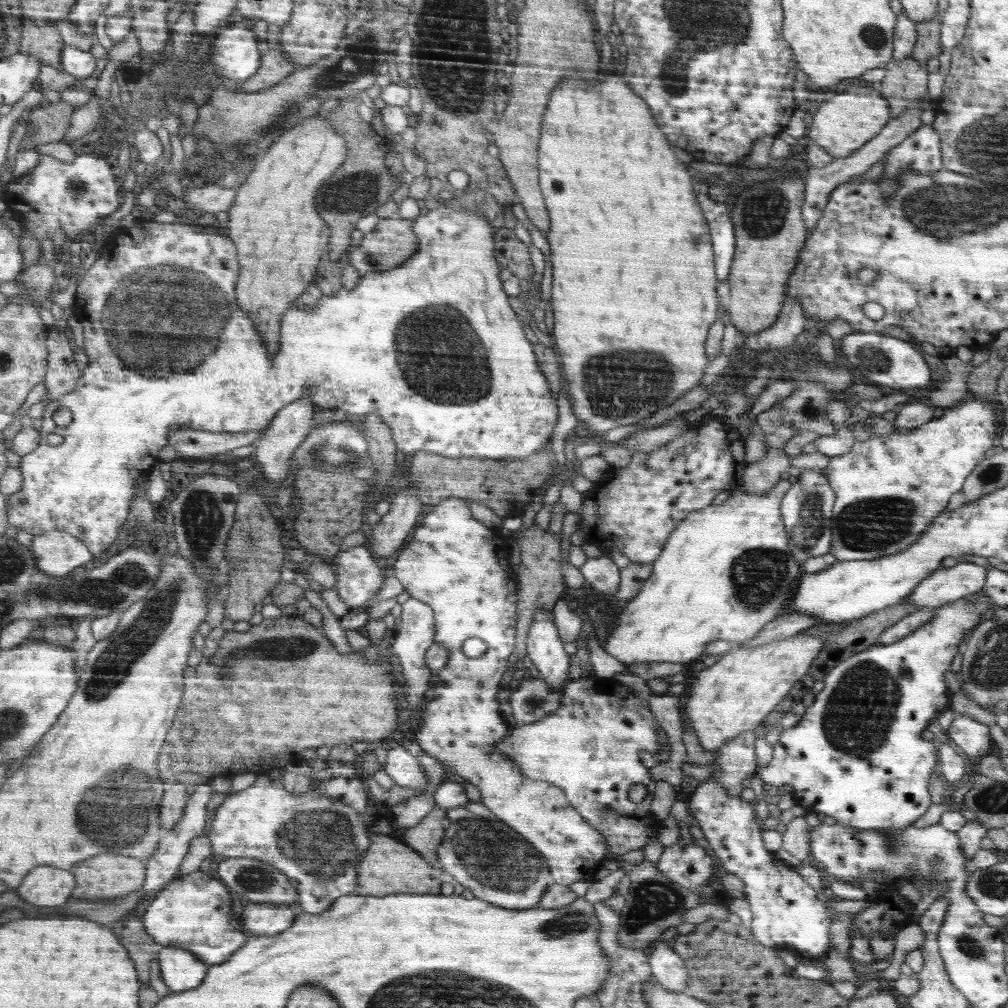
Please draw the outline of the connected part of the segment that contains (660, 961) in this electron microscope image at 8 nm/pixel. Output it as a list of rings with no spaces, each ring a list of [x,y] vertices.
[[[665,931],[658,940],[662,938],[664,942],[657,941],[654,952],[649,955],[653,977],[658,984],[668,988],[668,991],[684,993],[688,986],[688,969],[682,958],[673,950],[670,934]]]

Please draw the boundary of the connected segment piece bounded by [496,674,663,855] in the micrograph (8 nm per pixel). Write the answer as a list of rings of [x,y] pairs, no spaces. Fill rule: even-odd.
[[[597,675],[582,677],[577,681],[570,681],[562,694],[562,705],[551,715],[532,724],[524,724],[512,728],[508,736],[499,744],[497,750],[514,760],[523,770],[523,774],[535,780],[544,780],[563,789],[572,807],[582,814],[583,818],[593,828],[604,832],[608,844],[612,848],[610,854],[626,854],[632,850],[644,849],[654,834],[659,832],[662,825],[650,809],[651,795],[657,784],[650,776],[650,770],[642,764],[640,754],[659,754],[661,750],[658,741],[658,728],[663,730],[650,711],[648,701],[636,696],[634,691],[622,683],[612,681],[611,678],[600,678]],[[633,784],[643,784],[651,790],[640,803],[632,802],[628,797],[628,790]]]

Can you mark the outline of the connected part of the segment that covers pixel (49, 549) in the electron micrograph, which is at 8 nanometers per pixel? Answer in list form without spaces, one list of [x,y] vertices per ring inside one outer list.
[[[55,530],[44,535],[38,535],[34,538],[32,547],[36,553],[40,569],[56,576],[66,576],[81,571],[84,564],[88,564],[91,560],[94,561],[95,557],[90,547],[70,531]]]

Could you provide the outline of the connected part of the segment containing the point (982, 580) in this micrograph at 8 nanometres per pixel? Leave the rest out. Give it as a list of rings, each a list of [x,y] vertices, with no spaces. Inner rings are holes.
[[[968,562],[947,563],[923,580],[906,598],[920,608],[935,609],[982,590],[987,580],[985,567]]]

